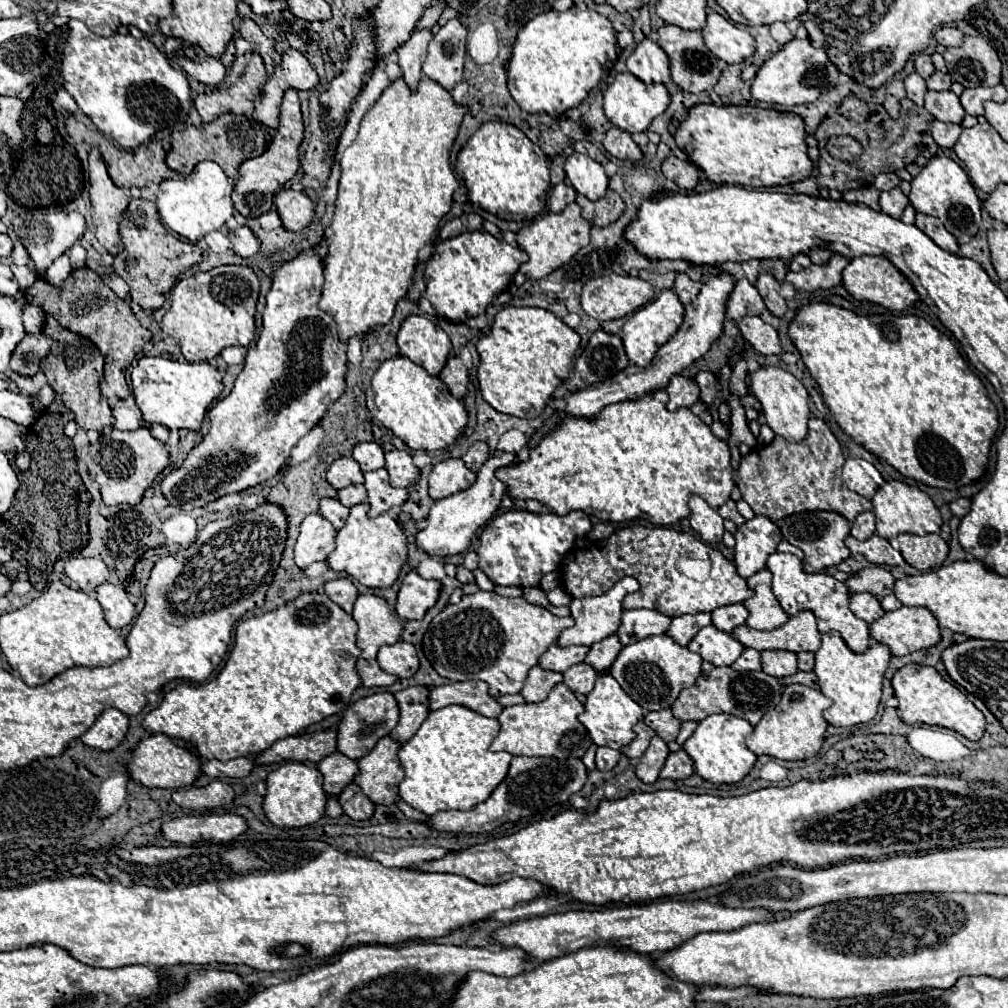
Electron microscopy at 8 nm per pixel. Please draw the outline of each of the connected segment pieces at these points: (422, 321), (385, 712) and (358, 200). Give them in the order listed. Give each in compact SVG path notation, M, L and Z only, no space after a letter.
M411 315L403 321L397 345L403 357L421 365L433 377L439 375L451 353L449 335L433 321L419 315Z
M375 693L369 697L359 699L357 703L353 703L337 729L337 751L347 755L349 759L361 759L363 755L367 755L367 751L371 751L377 743L377 739L385 737L391 733L391 729L397 725L399 721L399 707L395 703L395 697L391 693Z
M397 79L381 93L377 103L365 113L365 117L361 121L361 127L359 127L359 133L357 133L357 139L341 155L341 161L339 161L341 163L339 191L337 191L337 199L335 199L333 221L329 225L331 235L325 239L327 241L327 255L325 255L325 261L323 261L325 283L323 283L323 293L321 293L319 307L335 317L337 333L339 333L339 339L343 343L347 343L353 337L363 337L375 325L387 325L391 321L391 317L393 317L397 301L407 295L409 285L411 285L411 277L413 277L413 271L415 271L415 263L417 263L417 253L433 239L433 235L435 235L435 231L439 227L439 221L451 209L451 197L453 197L453 191L457 189L457 179L455 179L455 175L453 175L453 171L449 167L449 151L453 147L453 141L457 137L457 131L459 131L459 125L463 121L465 111L467 109L463 105L453 103L451 95L447 91L443 91L443 87L439 87L439 83L431 83L431 79L421 79L417 93L407 91L407 85L403 83L403 79Z

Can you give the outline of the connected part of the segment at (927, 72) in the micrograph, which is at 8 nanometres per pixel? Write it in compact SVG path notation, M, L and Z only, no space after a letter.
M927 53L917 55L917 57L915 57L915 71L917 71L923 79L931 77L931 73L935 71L935 67L933 67L933 63L931 63L931 55L927 55Z

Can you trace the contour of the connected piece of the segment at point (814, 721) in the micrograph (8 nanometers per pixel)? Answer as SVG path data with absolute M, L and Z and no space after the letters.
M787 685L781 703L775 707L777 713L765 713L763 719L755 725L751 737L747 739L747 747L755 755L769 755L775 759L787 759L787 761L801 761L813 757L825 739L827 721L823 719L823 711L831 705L831 699L827 699L821 691L805 687L805 685Z

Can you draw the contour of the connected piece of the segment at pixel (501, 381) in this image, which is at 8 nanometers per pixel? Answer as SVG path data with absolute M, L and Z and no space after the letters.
M503 307L491 331L479 339L481 357L477 379L483 399L499 413L535 419L543 413L553 391L563 385L573 367L581 337L551 311L539 307Z

